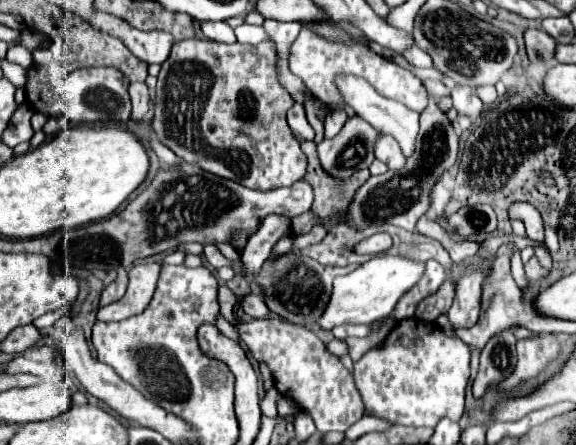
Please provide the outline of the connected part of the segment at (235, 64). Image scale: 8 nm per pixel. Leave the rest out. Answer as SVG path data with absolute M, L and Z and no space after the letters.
M185 39L173 45L169 59L157 77L157 107L153 129L161 143L187 163L199 165L217 177L231 179L249 189L269 191L293 185L305 173L307 161L287 125L287 111L293 107L291 95L279 85L275 73L275 43L241 45L205 39Z

